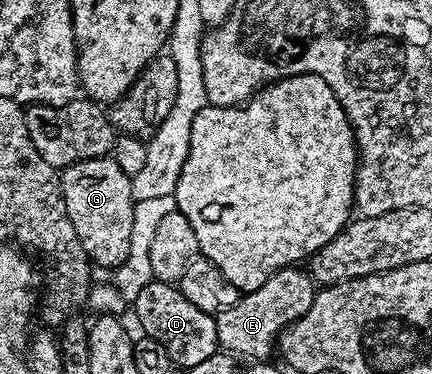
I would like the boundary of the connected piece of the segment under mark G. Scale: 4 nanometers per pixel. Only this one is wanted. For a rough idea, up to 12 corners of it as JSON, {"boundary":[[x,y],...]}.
{"boundary":[[113,156],[61,171],[68,220],[95,267],[129,254],[135,203]]}

